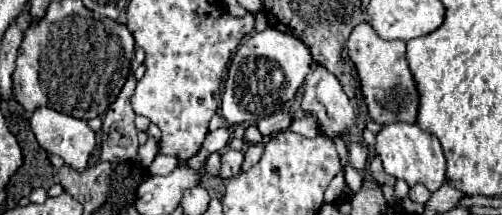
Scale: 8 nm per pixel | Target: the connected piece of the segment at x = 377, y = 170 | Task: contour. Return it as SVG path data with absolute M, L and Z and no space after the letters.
M375 156L371 162L369 162L369 174L379 182L379 184L389 184L389 186L395 186L395 178L385 174L383 170L383 164L381 164L381 158Z

